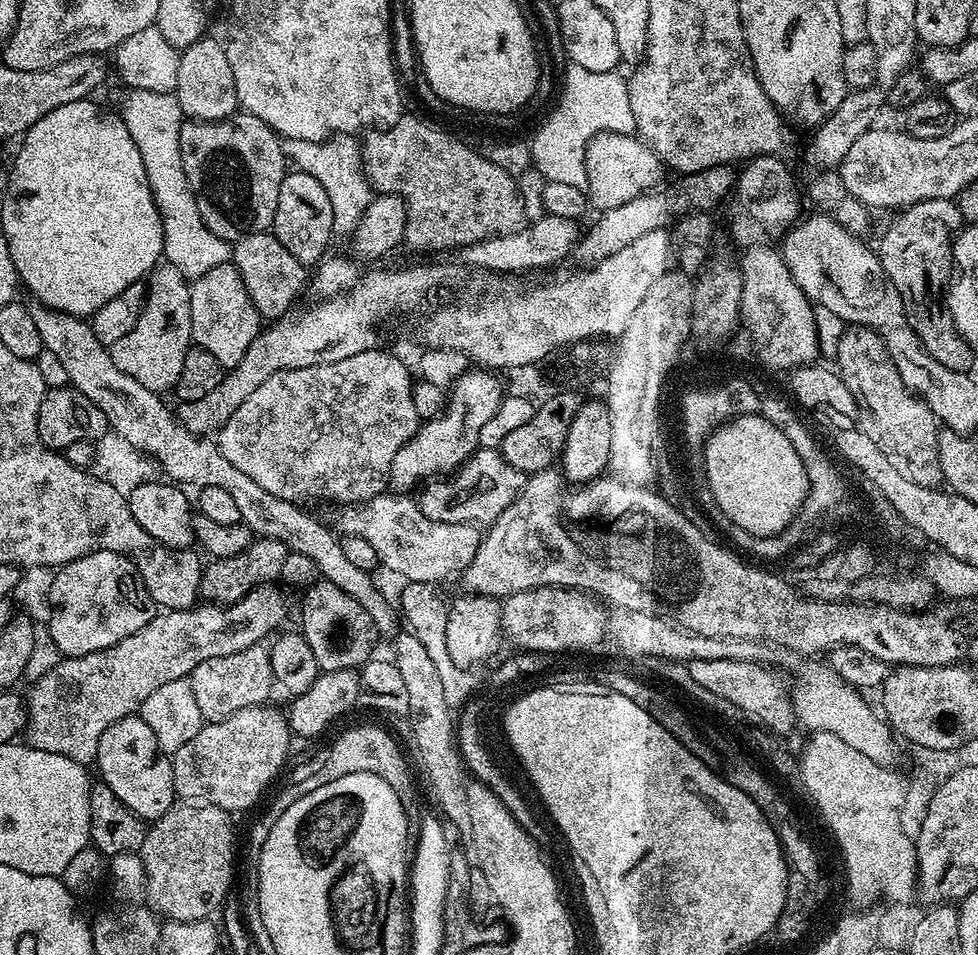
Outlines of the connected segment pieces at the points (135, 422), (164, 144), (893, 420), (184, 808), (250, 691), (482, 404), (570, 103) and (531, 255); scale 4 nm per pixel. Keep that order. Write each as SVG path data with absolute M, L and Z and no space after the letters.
M44 306L32 308L34 326L38 326L38 334L44 343L43 351L55 354L58 362L62 362L67 383L76 388L83 396L90 398L94 406L106 414L108 426L116 425L132 444L141 446L146 457L156 460L163 475L169 481L180 486L193 484L193 489L199 490L206 486L218 486L229 492L237 503L241 523L257 537L276 539L285 545L288 552L297 552L310 558L314 566L318 566L323 579L334 582L338 590L343 590L354 598L370 614L370 622L374 622L377 633L381 637L395 637L398 632L398 612L395 607L388 605L386 597L380 593L378 585L372 581L372 572L360 570L345 557L345 551L340 545L341 537L335 531L331 532L322 521L303 512L299 503L278 498L278 494L270 494L270 490L262 489L250 474L242 474L222 454L219 443L212 438L201 438L183 423L178 422L175 415L168 413L163 404L161 393L152 392L142 382L122 374L118 366L114 366L109 345L98 342L91 323L69 312L57 312Z
M128 88L125 93L118 115L126 130L130 130L138 154L142 154L142 166L146 166L148 185L162 218L163 259L178 266L189 282L202 278L202 274L214 270L214 266L222 266L233 259L233 245L218 238L218 234L210 234L196 215L196 203L184 173L180 149L180 127L185 122L186 113L171 92Z
M859 326L845 327L841 340L838 342L834 361L838 364L836 366L840 377L844 379L844 385L855 396L857 405L868 411L867 431L871 432L878 450L882 450L882 454L886 454L886 462L890 462L890 466L894 466L894 470L898 470L898 474L902 474L902 478L910 478L910 482L918 482L918 486L937 487L943 481L944 475L940 469L938 446L940 445L941 429L938 427L936 415L924 405L924 401L916 393L905 386L902 374L898 374L879 332L872 328Z
M177 802L145 831L144 844L138 851L144 863L143 891L148 892L147 903L152 911L165 921L207 920L213 915L211 912L227 898L232 871L236 868L236 836L228 820L231 820L229 813L223 808L215 808L213 804Z
M263 643L234 654L222 654L220 658L206 658L206 662L198 662L198 666L194 666L190 679L198 710L202 710L202 718L210 724L222 722L238 710L264 704L274 689L268 648Z
M479 366L461 371L452 385L443 414L425 421L414 438L402 446L391 462L389 487L398 494L406 494L417 489L431 479L445 477L459 471L465 461L479 447L482 426L491 419L504 401L506 389L491 369Z
M569 63L564 72L564 85L560 88L560 101L556 109L545 118L536 132L536 137L530 140L532 149L532 162L535 171L543 174L547 183L561 183L586 189L587 174L584 165L584 152L587 150L588 141L599 132L616 132L618 135L636 132L634 110L630 110L630 94L628 82L619 71L599 72L598 70L585 70L584 67Z
M545 213L537 220L531 221L522 231L514 235L500 235L483 239L482 242L471 243L455 251L454 257L468 270L481 270L509 274L508 272L524 272L546 268L570 256L579 243L580 229L577 221L558 215Z

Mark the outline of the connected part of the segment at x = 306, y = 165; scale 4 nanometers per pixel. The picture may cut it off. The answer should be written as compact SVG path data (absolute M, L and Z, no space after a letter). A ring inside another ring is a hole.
M336 136L316 145L300 149L302 151L298 154L297 167L299 171L316 178L321 183L322 190L329 195L333 233L338 236L340 234L351 235L360 224L365 210L374 198L374 190L364 172L364 163L361 160L361 143L354 136ZM352 196L364 196L364 204L360 204L360 208L356 208L356 212L348 212L348 208L352 208Z

